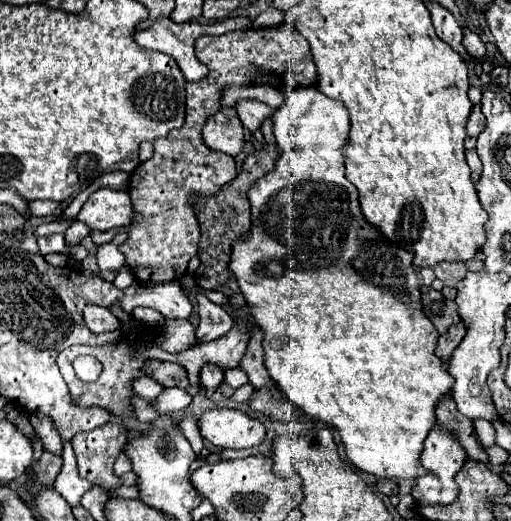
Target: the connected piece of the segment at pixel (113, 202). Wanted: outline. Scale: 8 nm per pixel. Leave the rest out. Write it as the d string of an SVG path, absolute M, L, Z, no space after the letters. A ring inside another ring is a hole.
M99 189L89 195L87 203L77 215L77 221L85 223L91 231L109 231L113 227L131 225L131 217L133 207L129 193Z

